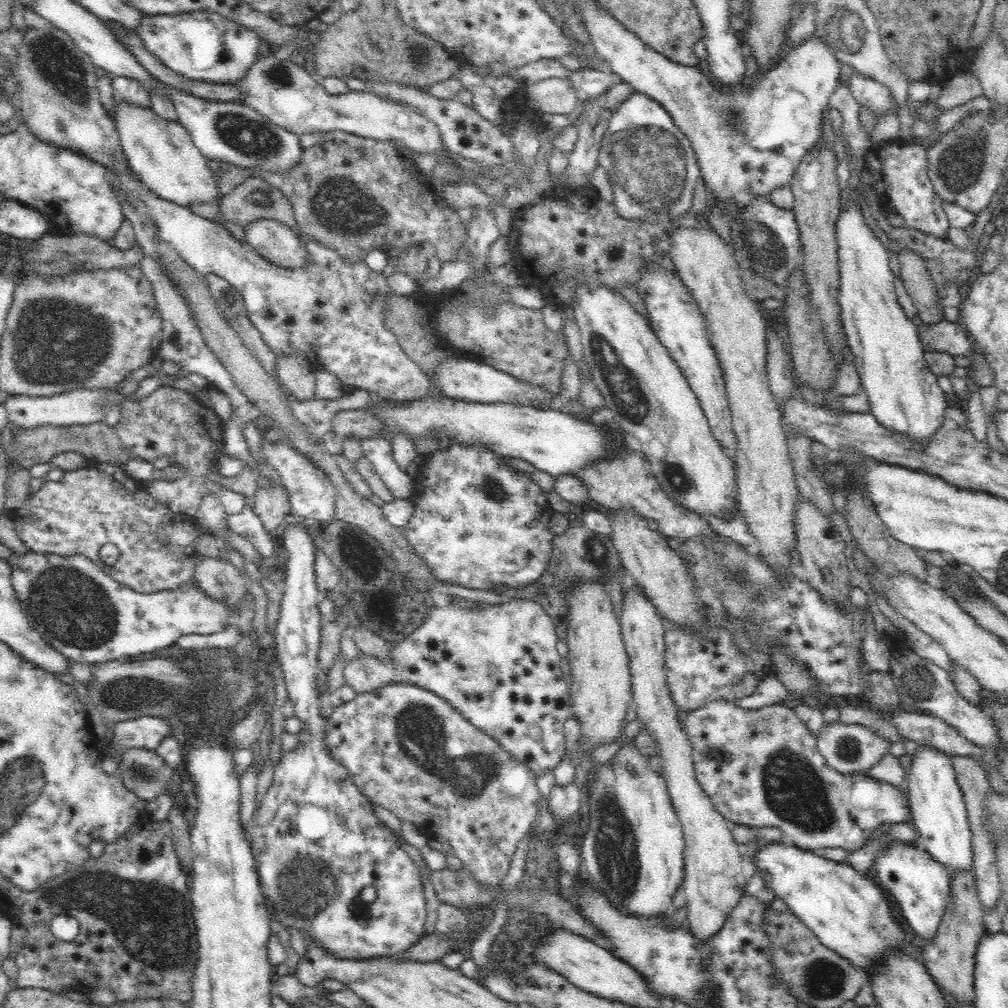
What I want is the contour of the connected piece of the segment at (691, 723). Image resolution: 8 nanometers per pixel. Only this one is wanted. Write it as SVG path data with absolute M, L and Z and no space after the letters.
M729 701L710 702L687 714L682 726L689 742L693 777L714 809L732 825L780 828L784 842L799 848L823 852L842 848L848 853L864 846L870 832L885 823L891 826L914 821L903 786L896 786L866 773L848 774L830 766L818 750L817 736L787 705L774 703L758 710L742 710Z

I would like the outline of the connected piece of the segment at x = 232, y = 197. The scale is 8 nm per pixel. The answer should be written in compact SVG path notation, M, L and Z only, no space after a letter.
M260 177L246 178L222 197L219 204L220 212L240 226L254 217L280 221L291 228L297 226L292 199L280 187Z

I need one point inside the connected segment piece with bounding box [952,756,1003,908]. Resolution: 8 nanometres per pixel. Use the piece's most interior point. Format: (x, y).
(974, 779)

